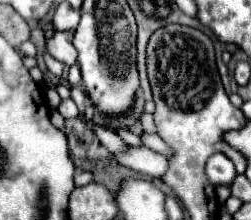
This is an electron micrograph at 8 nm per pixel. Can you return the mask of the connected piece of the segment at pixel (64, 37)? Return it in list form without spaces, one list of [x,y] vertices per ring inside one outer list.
[[[57,30],[55,36],[47,40],[47,52],[55,60],[71,66],[71,64],[77,62],[77,50],[75,50],[75,46],[73,46],[71,40],[73,40],[73,32],[59,32]]]

